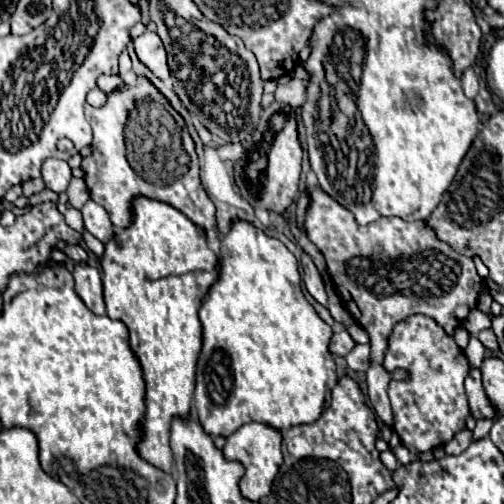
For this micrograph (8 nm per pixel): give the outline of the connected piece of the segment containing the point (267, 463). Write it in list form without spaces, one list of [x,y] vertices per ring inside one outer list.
[[[248,422],[226,438],[226,446],[222,448],[224,456],[228,460],[242,462],[246,468],[244,478],[240,480],[240,492],[244,498],[262,500],[268,496],[268,492],[272,488],[272,480],[276,478],[280,464],[282,464],[280,444],[282,444],[282,432],[268,426],[268,424],[260,424],[260,422]]]

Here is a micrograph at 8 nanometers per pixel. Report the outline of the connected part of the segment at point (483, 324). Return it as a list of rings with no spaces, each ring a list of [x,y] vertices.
[[[472,310],[472,312],[466,316],[466,320],[464,320],[462,326],[464,326],[472,336],[476,336],[478,332],[490,328],[492,324],[490,324],[490,318],[488,318],[486,314],[482,314],[480,310]]]

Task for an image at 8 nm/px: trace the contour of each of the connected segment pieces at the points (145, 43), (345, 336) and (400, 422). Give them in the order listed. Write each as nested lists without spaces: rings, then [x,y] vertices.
[[[144,32],[142,36],[134,38],[134,48],[142,64],[146,64],[160,80],[170,78],[170,68],[166,62],[166,50],[156,32]]]
[[[344,328],[336,330],[330,340],[330,352],[338,354],[338,356],[346,356],[354,346],[356,346],[356,342],[352,340],[352,336]]]
[[[416,314],[394,326],[384,356],[384,368],[388,372],[394,372],[396,368],[408,372],[406,380],[390,380],[388,396],[392,402],[394,432],[400,436],[402,446],[412,454],[422,454],[446,444],[466,426],[470,408],[464,392],[464,378],[470,364],[454,338],[448,336],[432,318]]]

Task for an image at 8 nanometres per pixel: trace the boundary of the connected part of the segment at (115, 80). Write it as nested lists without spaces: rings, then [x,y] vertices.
[[[100,76],[98,80],[96,80],[96,84],[98,84],[98,88],[102,90],[102,92],[112,92],[112,88],[118,88],[120,84],[122,84],[122,80],[120,80],[120,76]]]

